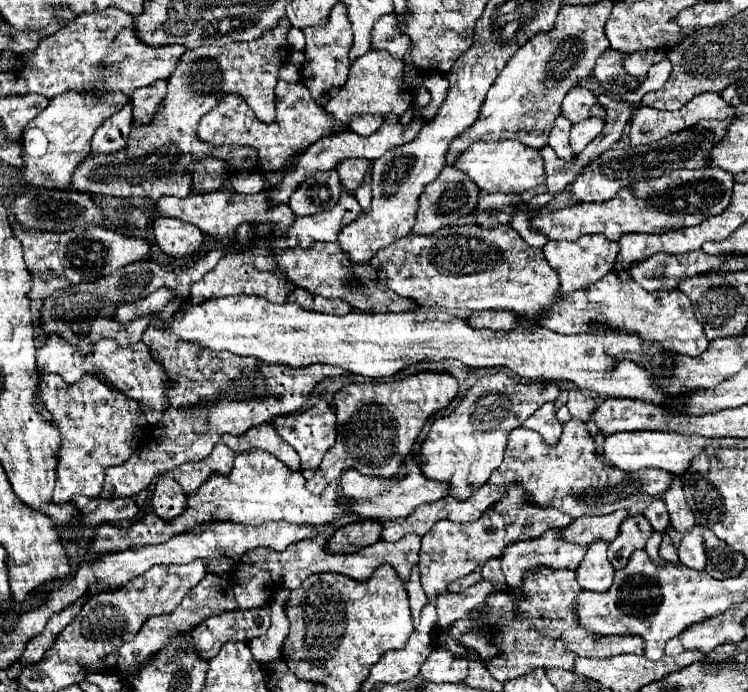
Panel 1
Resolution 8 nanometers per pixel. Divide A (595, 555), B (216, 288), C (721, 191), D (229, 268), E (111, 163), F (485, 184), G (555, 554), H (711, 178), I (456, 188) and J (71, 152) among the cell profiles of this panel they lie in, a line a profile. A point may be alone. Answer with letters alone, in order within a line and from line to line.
A
B D
C H
E
F
G
I
J

